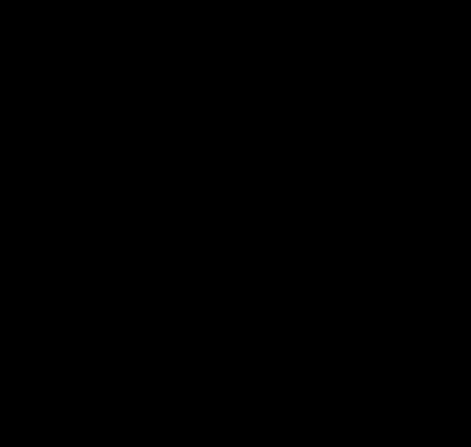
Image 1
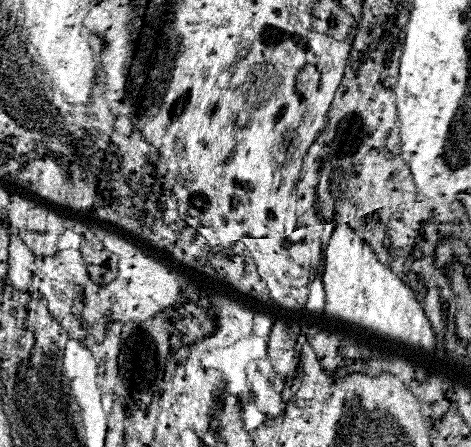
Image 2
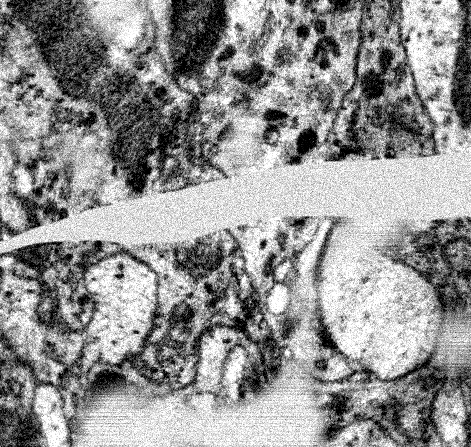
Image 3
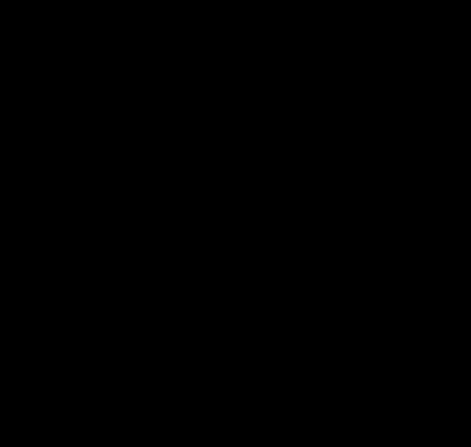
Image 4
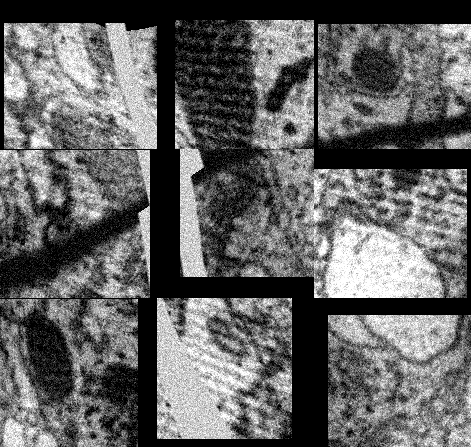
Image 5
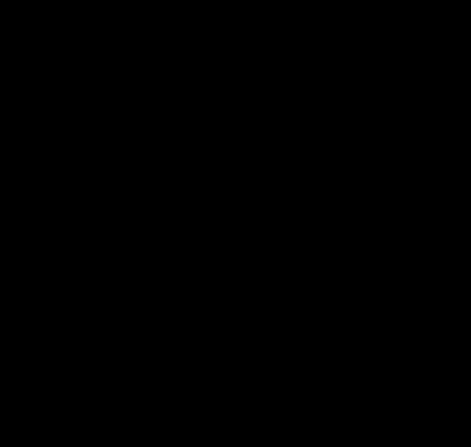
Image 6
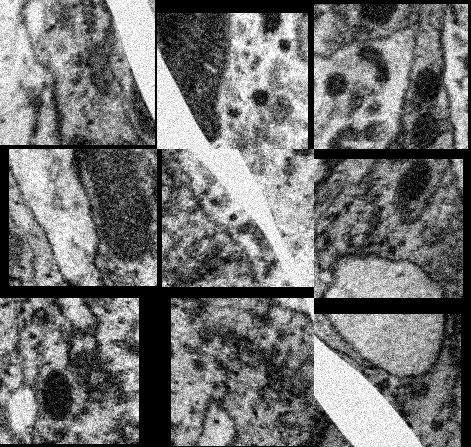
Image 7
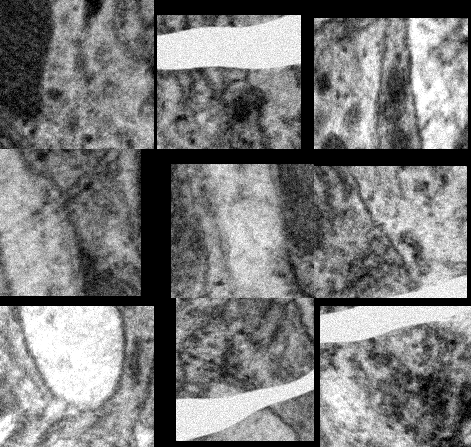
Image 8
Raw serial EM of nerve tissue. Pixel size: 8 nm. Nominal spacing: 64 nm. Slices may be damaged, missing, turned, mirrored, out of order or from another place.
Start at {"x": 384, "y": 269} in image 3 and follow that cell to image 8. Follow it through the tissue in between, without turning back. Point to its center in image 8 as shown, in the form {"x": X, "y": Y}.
{"x": 77, "y": 333}

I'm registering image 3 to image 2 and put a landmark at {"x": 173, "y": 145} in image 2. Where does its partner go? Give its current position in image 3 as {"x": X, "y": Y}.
{"x": 212, "y": 84}

